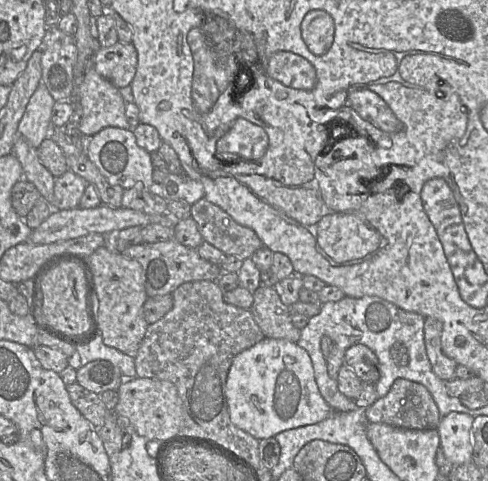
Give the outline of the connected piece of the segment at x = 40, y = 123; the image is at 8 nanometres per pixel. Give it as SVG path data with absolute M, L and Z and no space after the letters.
M40 83L27 104L18 126L18 133L35 148L50 137L51 127L55 127L52 124L55 102L45 84Z

